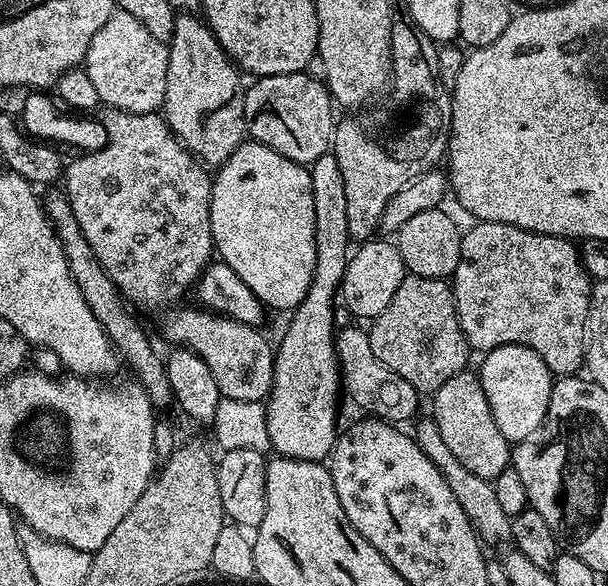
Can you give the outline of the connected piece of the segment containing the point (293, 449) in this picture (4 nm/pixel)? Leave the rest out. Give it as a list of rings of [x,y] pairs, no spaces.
[[[331,151],[324,152],[310,165],[310,171],[312,173],[312,193],[314,194],[314,254],[316,255],[314,274],[310,282],[310,290],[306,290],[306,298],[302,298],[300,305],[291,313],[292,321],[289,322],[288,329],[285,330],[284,337],[280,340],[280,345],[278,343],[275,345],[274,378],[272,379],[272,388],[266,397],[266,409],[270,442],[272,443],[272,448],[279,455],[289,456],[291,460],[314,460],[320,462],[331,453],[338,435],[338,427],[336,428],[336,395],[341,395],[342,381],[340,378],[340,363],[336,361],[336,333],[338,329],[335,324],[335,310],[338,304],[340,283],[348,265],[350,237],[348,235],[348,219],[346,218],[346,182],[342,182],[342,170],[338,170],[338,158],[332,155]]]

